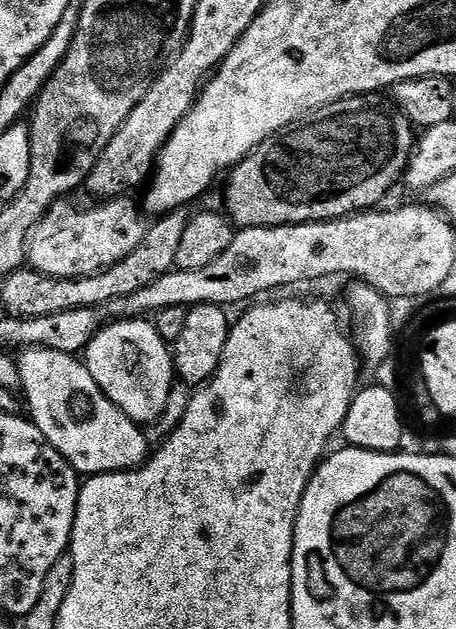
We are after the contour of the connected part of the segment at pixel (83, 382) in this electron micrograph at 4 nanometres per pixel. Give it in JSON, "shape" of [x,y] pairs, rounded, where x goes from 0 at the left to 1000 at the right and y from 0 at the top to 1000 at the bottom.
{"shape":[[[92,550],[57,553],[37,564],[39,590],[48,599],[53,639],[66,644],[61,653],[75,677],[88,680],[92,692],[149,731],[149,738],[175,757],[208,754],[261,754],[274,747],[298,747],[318,741],[333,722],[333,707],[320,698],[320,690],[305,672],[294,671],[202,604],[202,591],[193,591],[186,574],[178,568],[121,556],[101,556]]]}

